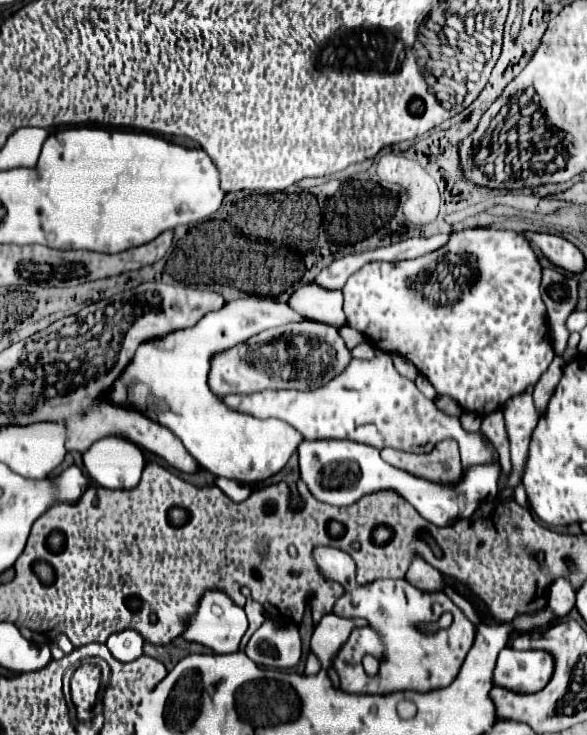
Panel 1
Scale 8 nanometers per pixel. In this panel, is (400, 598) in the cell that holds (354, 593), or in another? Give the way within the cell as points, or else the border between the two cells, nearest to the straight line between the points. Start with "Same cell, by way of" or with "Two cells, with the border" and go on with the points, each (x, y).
Same cell, by way of (377, 596)

